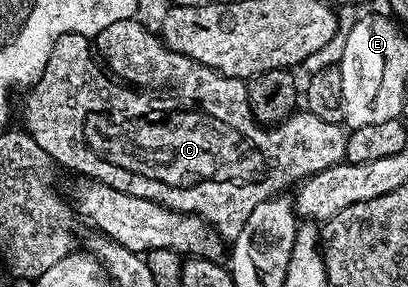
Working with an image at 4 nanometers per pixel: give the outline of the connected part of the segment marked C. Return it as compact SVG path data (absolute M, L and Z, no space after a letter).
M130 19L111 23L103 31L89 33L68 33L55 43L51 55L47 59L47 67L43 75L28 90L25 97L25 132L47 151L47 155L58 166L65 169L74 169L81 173L82 178L101 181L107 187L115 187L115 191L123 191L127 195L135 195L139 199L151 199L155 203L165 205L180 213L193 213L209 222L222 238L232 239L239 235L243 223L247 223L247 215L259 207L259 203L268 201L269 198L278 196L292 181L301 183L313 173L321 172L325 168L345 161L345 148L347 147L347 133L340 124L324 122L315 114L308 111L294 111L287 120L280 122L276 127L266 127L255 120L249 106L249 87L242 78L224 77L216 69L207 67L187 55L179 55L167 48L164 41L156 32L144 29L140 20Z

